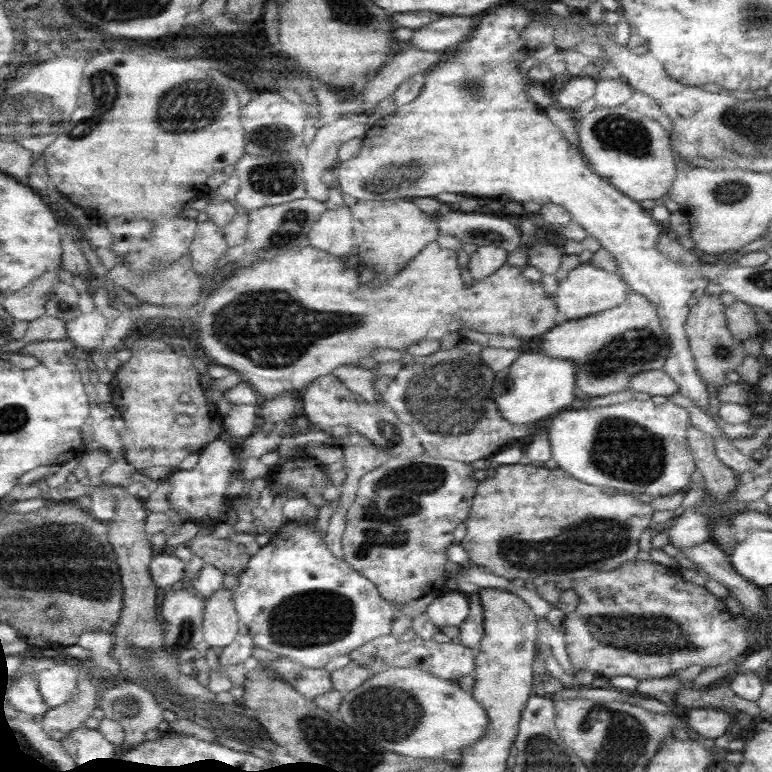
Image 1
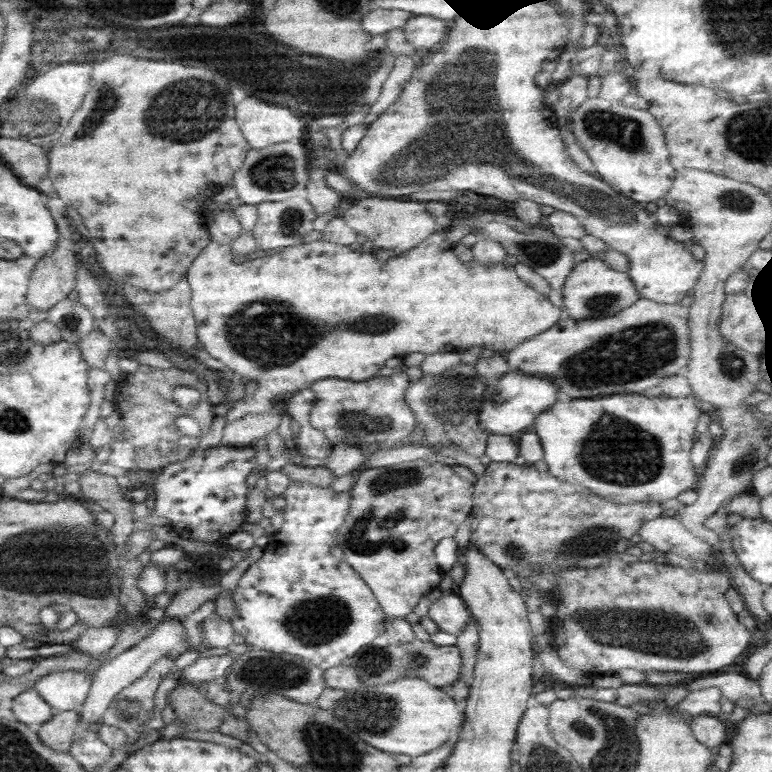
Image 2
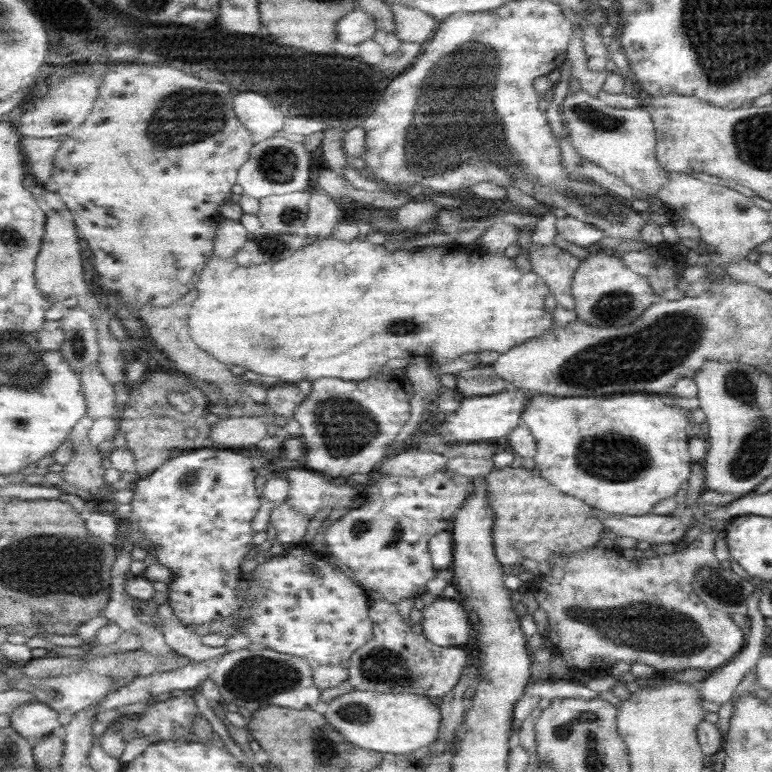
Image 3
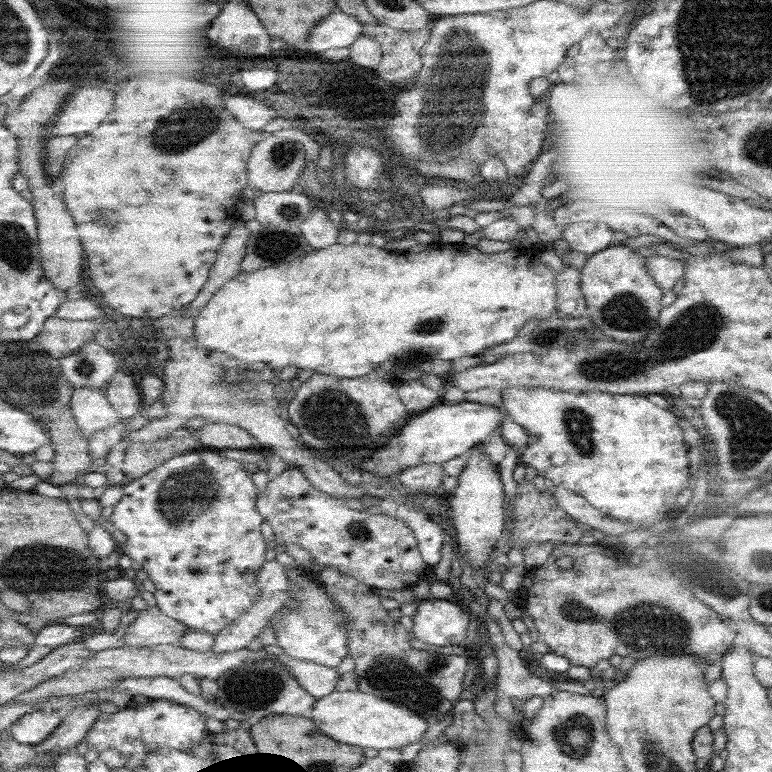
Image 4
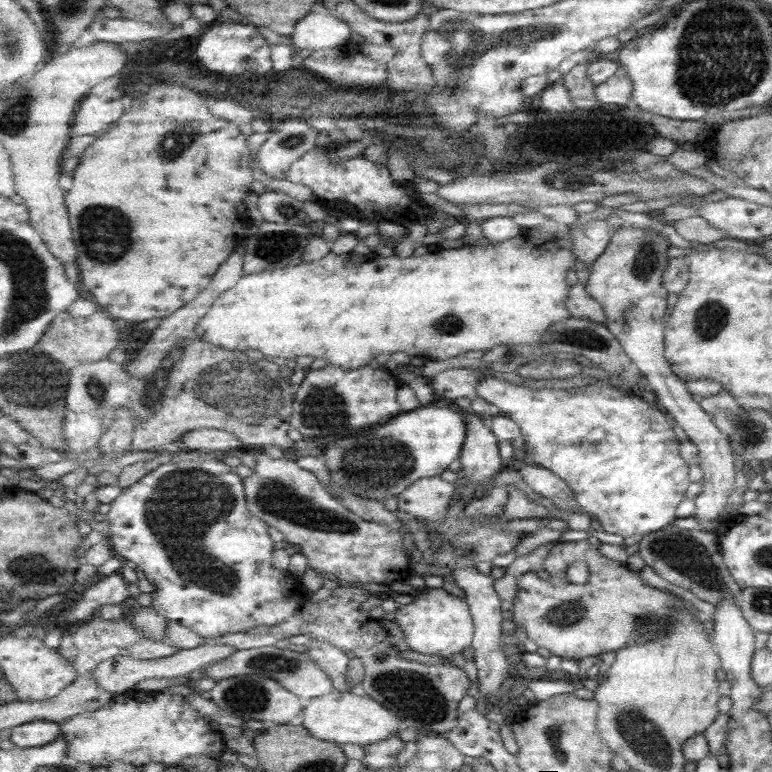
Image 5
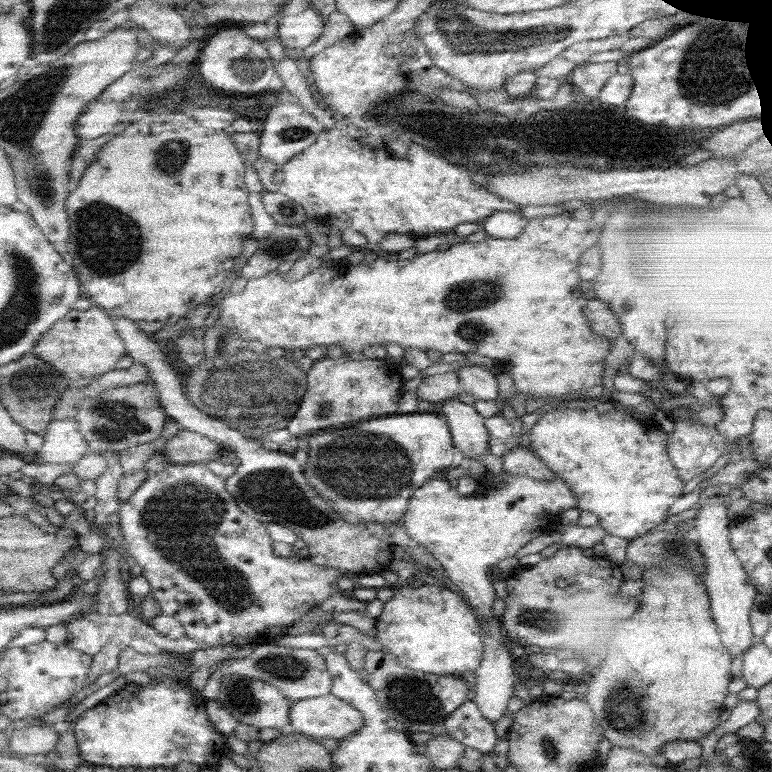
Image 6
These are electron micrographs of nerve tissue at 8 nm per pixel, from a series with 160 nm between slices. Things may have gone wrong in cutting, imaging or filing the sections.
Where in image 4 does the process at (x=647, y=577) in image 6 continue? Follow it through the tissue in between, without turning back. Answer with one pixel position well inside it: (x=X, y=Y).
(x=653, y=711)

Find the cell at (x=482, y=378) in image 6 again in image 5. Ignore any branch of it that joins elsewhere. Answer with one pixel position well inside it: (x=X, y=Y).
(x=619, y=457)

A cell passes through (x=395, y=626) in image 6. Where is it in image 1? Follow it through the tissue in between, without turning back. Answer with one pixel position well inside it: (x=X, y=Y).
(x=449, y=611)

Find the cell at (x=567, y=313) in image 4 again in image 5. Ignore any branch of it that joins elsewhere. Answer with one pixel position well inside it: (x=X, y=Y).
(x=580, y=303)

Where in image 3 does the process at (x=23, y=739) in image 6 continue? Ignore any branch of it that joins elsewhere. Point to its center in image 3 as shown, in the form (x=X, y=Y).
(x=36, y=720)

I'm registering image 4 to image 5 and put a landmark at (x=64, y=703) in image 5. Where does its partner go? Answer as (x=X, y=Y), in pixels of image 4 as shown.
(x=64, y=703)

